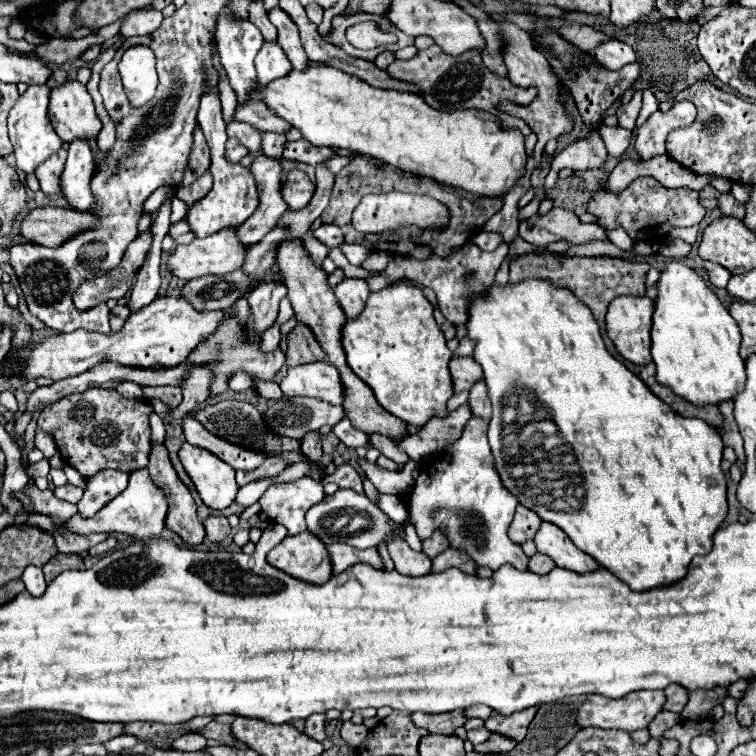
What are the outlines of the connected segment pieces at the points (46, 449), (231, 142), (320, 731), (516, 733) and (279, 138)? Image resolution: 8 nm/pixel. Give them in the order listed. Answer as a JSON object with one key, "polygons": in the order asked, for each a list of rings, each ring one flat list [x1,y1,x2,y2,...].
{"polygons":[[[39,427,36,428,35,447,43,453,47,460,58,451,54,438]],[[229,138,227,140,227,160,239,162,247,154,249,154,249,150,243,144,239,144,239,140,235,140,235,138]],[[315,714,315,716,309,716,305,720,305,730,303,730,309,738,317,740,317,742,323,742,325,740,325,716,323,714]],[[527,708,523,712,513,712,509,716,503,716,499,712,491,712,491,716,485,720,485,728,495,734,513,738,515,742,521,742,527,734,529,722,533,720,535,712,537,712,537,708]],[[263,132,263,154,269,158,283,158,285,142,287,142,285,134]]]}

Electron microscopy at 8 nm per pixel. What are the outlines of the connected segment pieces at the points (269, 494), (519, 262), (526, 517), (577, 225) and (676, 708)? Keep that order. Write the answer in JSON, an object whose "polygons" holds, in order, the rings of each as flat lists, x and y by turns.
{"polygons":[[[303,476,295,482,273,484,259,498,259,502,271,522,283,524,289,534,299,534,307,530,305,512,323,498,323,484,319,480]],[[543,250,543,254,523,256,523,258,517,258,515,262,511,262,509,282,517,284,519,280,541,278,541,280,551,282,557,288,563,286,563,288,571,290,581,302,585,302,585,306,591,308,597,324,601,326,603,340,607,342,609,336,605,334,605,312,607,312,609,302,621,294,643,296,645,294,645,278,647,278,649,268,651,266,647,262,625,262,625,260,611,260,611,258,571,258,571,260,555,258,553,254]],[[519,504,517,510,515,510,515,518,513,518,507,534,509,534,509,538,515,544,523,544,523,542,535,538,535,532,539,530,541,522,543,520,533,510,529,510,529,508,525,508,525,506]],[[553,208,545,216,533,216,519,224,519,236,539,248,565,240,569,244,587,244,607,240,607,232,599,224,581,224,573,210]],[[671,684,663,692,665,692,665,698,667,698,665,704,663,704,663,710,671,710,671,712,679,714,683,710,683,706,687,704,687,690,679,684]]]}

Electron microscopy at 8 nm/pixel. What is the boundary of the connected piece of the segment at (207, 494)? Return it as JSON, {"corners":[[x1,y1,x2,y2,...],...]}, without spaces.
{"corners":[[183,444,179,458,207,508,223,510,235,502,239,486,235,482,235,470,229,464,191,444]]}

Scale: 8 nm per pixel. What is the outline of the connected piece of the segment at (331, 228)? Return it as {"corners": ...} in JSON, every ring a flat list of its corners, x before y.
{"corners":[[323,224,321,228,315,230,315,238,319,242,323,242,327,248,339,248,345,242,343,230,335,224]]}

